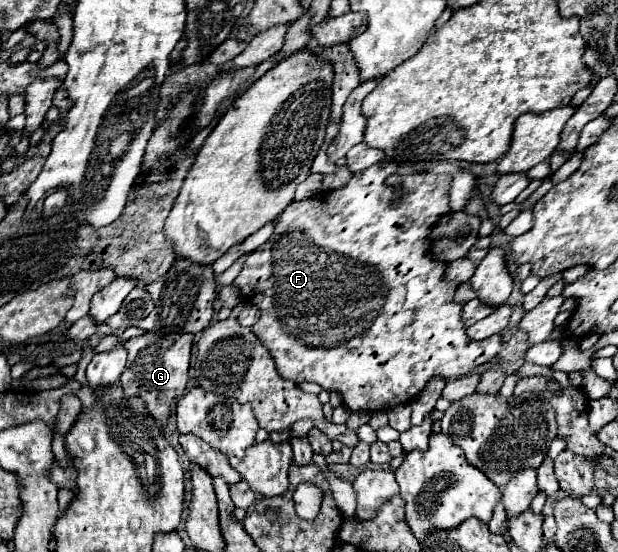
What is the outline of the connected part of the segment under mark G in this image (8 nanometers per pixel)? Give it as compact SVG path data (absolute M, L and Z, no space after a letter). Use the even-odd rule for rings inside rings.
M145 333L139 337L131 337L123 343L125 351L129 353L127 371L121 375L121 389L127 397L141 397L149 415L155 419L159 429L165 429L169 421L169 407L175 399L179 399L185 393L187 381L189 381L189 359L191 359L191 345L193 335L183 335L173 345L161 347L159 335Z

